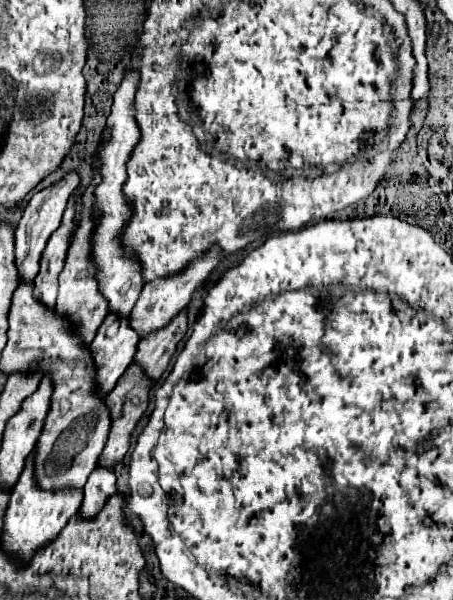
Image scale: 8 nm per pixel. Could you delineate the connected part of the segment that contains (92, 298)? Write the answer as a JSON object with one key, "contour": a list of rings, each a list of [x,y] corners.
{"contour":[[[106,127],[102,131],[102,141],[100,141],[100,147],[96,149],[96,153],[92,155],[92,181],[88,183],[88,187],[84,189],[84,195],[82,195],[82,219],[80,219],[80,225],[74,233],[74,239],[72,239],[72,245],[68,249],[68,257],[66,257],[66,265],[64,265],[64,271],[60,273],[60,291],[58,291],[58,301],[56,301],[56,309],[62,311],[62,313],[68,313],[72,315],[72,319],[80,321],[80,333],[84,337],[86,343],[92,343],[94,339],[94,333],[98,331],[98,327],[102,325],[104,317],[108,315],[108,301],[106,297],[100,293],[98,289],[98,281],[96,281],[96,273],[98,273],[98,267],[94,265],[94,255],[92,255],[92,235],[94,235],[94,223],[92,223],[92,215],[94,215],[94,191],[96,187],[102,183],[102,175],[100,175],[100,167],[102,167],[102,161],[100,161],[100,149],[102,145],[110,139],[110,133],[112,129]]]}

